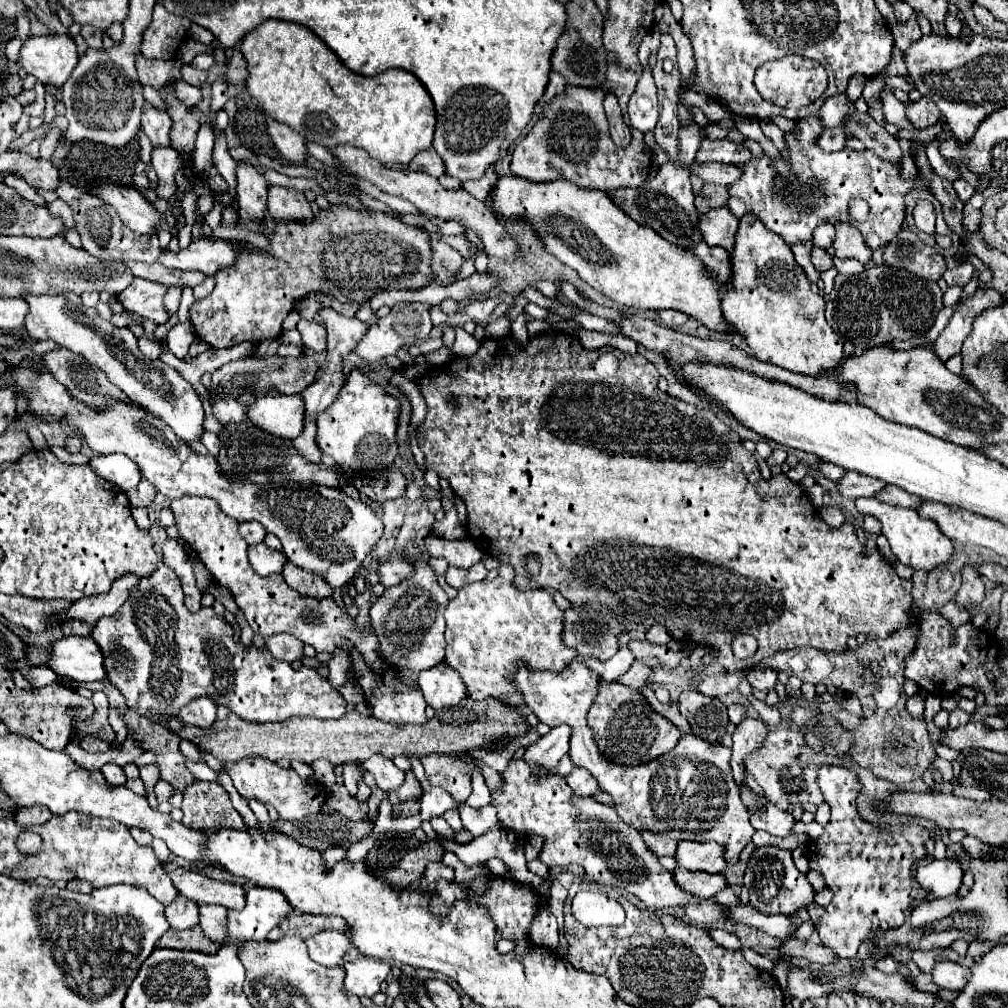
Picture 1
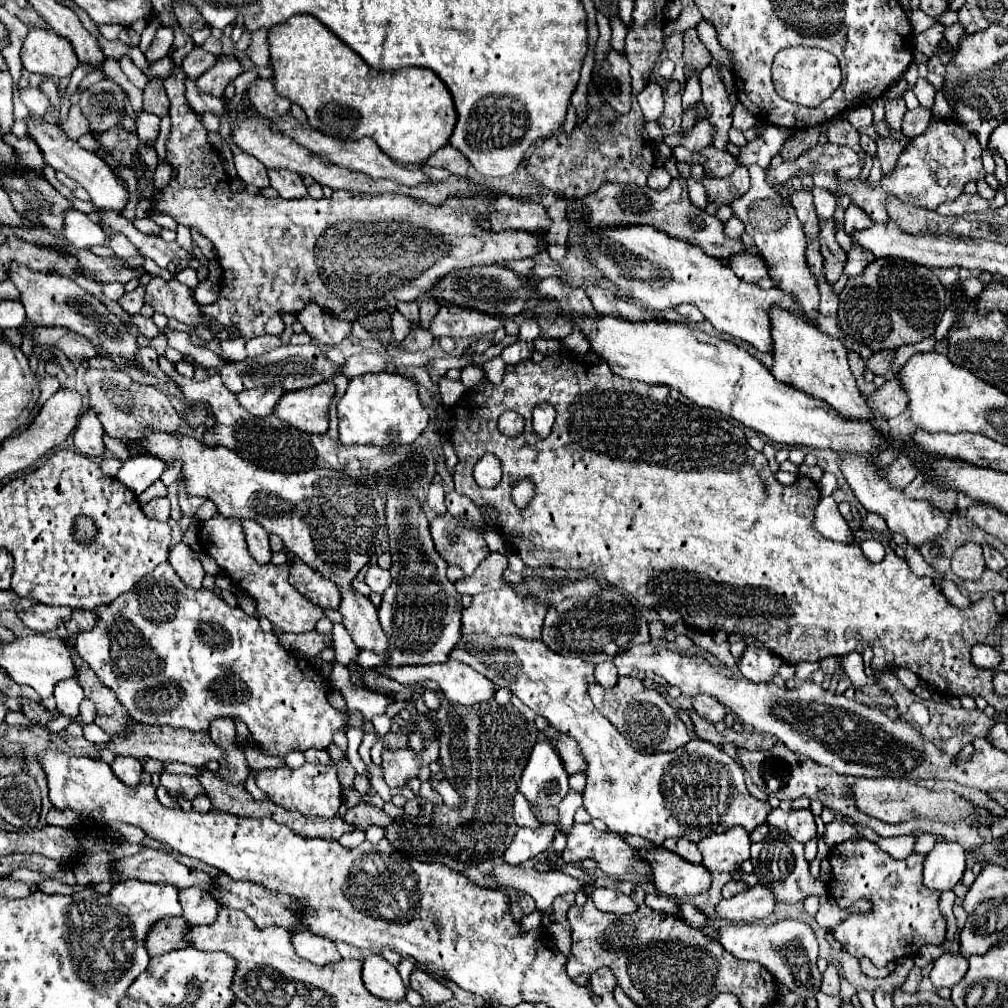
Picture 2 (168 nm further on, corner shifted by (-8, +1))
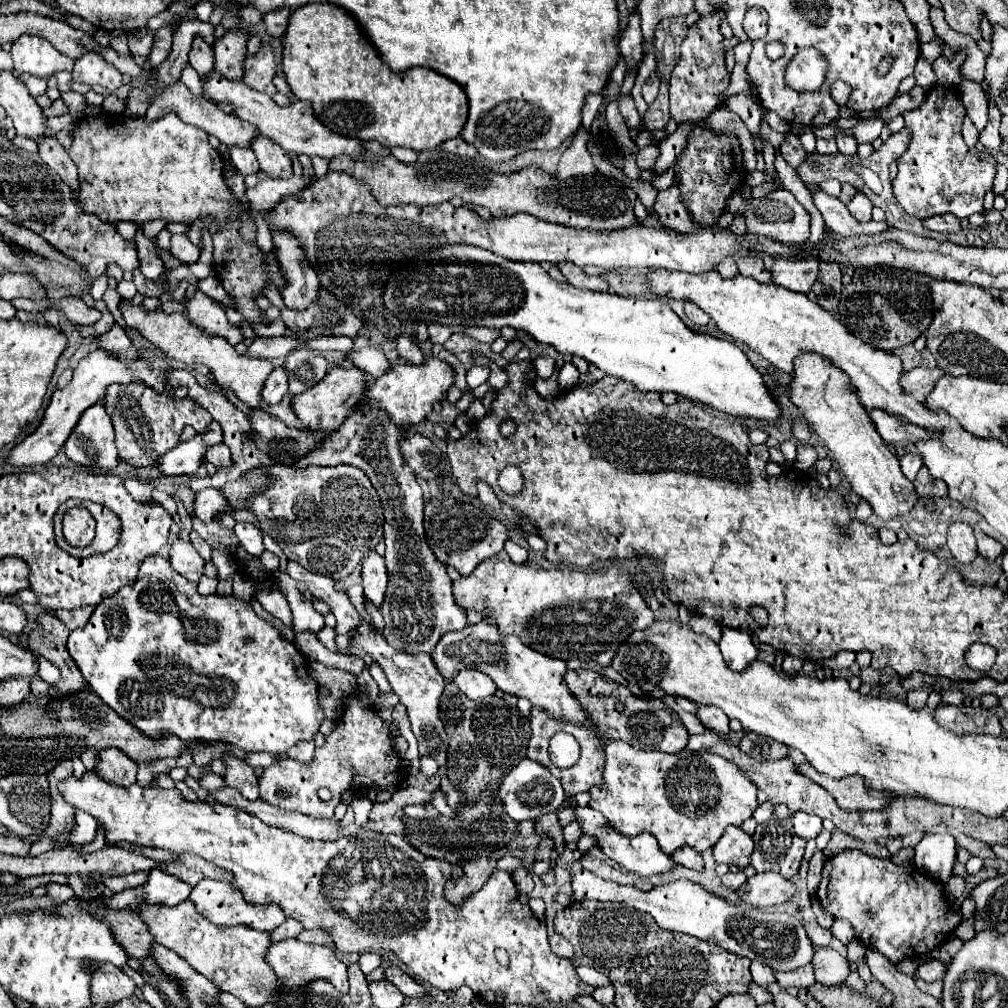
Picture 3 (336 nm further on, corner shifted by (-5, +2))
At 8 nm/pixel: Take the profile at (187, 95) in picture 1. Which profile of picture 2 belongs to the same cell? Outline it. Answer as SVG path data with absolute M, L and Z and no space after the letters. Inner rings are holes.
M234 52L228 54L218 54L218 60L214 64L212 70L208 70L206 74L202 74L196 84L198 88L202 88L206 94L210 96L222 96L226 86L230 82L234 82L236 76L240 76L244 72L244 66L240 62L240 58Z

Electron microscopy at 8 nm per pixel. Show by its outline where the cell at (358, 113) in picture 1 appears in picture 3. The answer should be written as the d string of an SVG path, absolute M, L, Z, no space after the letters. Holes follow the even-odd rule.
M313 3L291 13L287 31L283 35L281 67L293 95L297 99L309 101L313 105L315 117L327 129L345 137L355 137L361 141L375 139L389 149L407 147L421 153L425 149L439 147L447 139L457 137L467 121L467 95L455 81L423 67L401 73L391 71L379 59L373 45L365 39L355 19L351 19L351 15L337 5Z

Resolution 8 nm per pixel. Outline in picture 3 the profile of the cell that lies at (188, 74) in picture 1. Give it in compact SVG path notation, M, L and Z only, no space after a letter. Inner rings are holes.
M195 39L193 45L191 45L191 51L189 51L189 65L201 75L205 77L207 73L213 71L213 49L211 45L207 45L203 39Z

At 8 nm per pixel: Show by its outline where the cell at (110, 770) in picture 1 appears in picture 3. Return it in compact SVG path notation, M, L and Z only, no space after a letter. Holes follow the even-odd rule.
M121 749L101 751L101 761L95 769L103 777L107 777L107 781L121 787L135 783L135 775L137 775L137 763L131 761Z

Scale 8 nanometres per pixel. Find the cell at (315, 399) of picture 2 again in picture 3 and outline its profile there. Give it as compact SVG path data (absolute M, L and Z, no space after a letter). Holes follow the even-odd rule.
M333 367L323 377L323 381L319 381L315 387L307 389L305 393L295 395L291 399L291 407L297 415L297 419L301 421L301 425L305 425L307 429L321 431L321 433L331 433L331 429L337 429L345 421L345 417L349 417L353 413L355 405L363 397L363 387L365 385L367 385L367 379L365 379L361 369L357 369L357 367L351 367L351 369Z

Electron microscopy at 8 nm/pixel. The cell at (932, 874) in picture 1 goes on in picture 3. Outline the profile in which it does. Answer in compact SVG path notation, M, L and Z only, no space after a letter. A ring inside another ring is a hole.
M929 833L915 845L915 865L939 883L947 883L953 875L957 859L955 837L949 833Z

